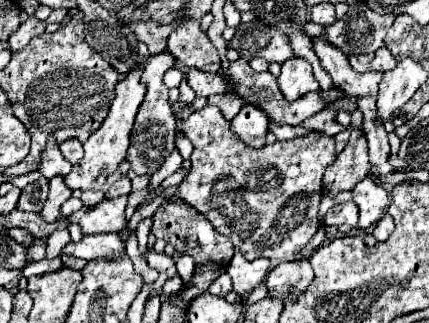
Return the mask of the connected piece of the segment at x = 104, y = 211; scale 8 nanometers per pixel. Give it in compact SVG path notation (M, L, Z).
M119 196L119 198L105 198L101 200L97 206L89 208L83 206L79 212L75 212L73 216L69 216L69 222L77 222L83 230L83 234L101 234L101 232L121 232L127 226L127 218L125 218L125 206L127 206L127 196Z

